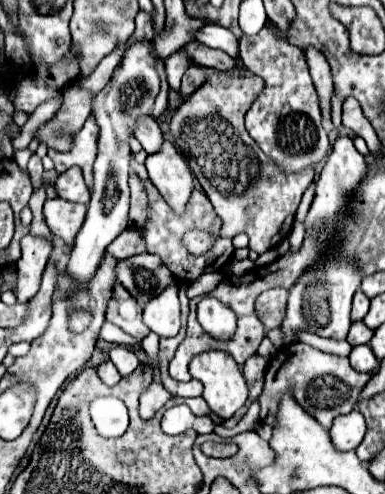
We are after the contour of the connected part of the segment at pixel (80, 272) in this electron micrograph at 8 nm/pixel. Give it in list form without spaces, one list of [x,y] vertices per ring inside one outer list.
[[[150,42],[134,44],[128,48],[128,56],[124,56],[124,64],[114,70],[112,80],[106,84],[104,90],[100,90],[100,96],[96,96],[96,104],[92,108],[92,114],[96,118],[96,124],[100,126],[100,140],[98,140],[98,156],[94,162],[94,192],[88,206],[86,222],[80,228],[74,248],[70,252],[70,262],[66,266],[66,274],[80,286],[88,284],[98,266],[104,258],[106,246],[128,228],[128,208],[130,208],[130,188],[128,188],[128,174],[130,174],[130,146],[128,136],[132,134],[132,124],[140,116],[160,116],[166,110],[168,98],[164,90],[164,104],[162,108],[156,106],[158,96],[162,96],[160,88],[160,76],[156,72],[156,60],[152,56],[152,50],[148,48]]]

